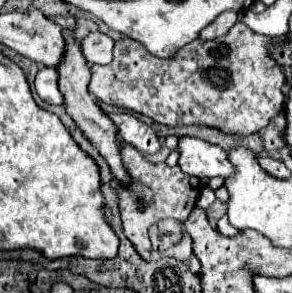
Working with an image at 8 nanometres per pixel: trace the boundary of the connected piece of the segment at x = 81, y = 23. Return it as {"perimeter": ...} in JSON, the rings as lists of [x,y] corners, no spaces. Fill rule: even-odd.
{"perimeter":[[[78,18],[76,20],[76,30],[74,30],[74,38],[80,42],[82,38],[86,38],[90,32],[98,32],[98,24],[90,18]]]}

